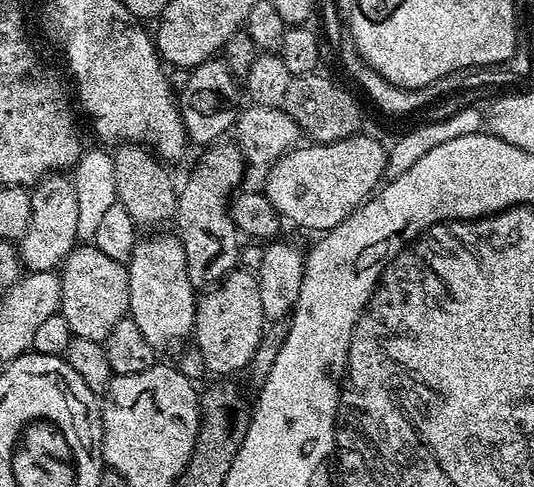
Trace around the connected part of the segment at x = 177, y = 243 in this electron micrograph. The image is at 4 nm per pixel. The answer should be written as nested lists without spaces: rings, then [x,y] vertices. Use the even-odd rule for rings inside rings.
[[[152,234],[149,240],[144,238],[137,239],[132,256],[129,258],[126,265],[128,269],[128,285],[130,286],[130,298],[128,299],[128,316],[136,323],[138,330],[142,330],[142,335],[145,336],[146,342],[150,342],[150,346],[157,350],[163,350],[168,348],[171,344],[176,344],[179,340],[184,340],[193,335],[196,327],[196,301],[198,299],[197,289],[193,288],[190,282],[190,274],[188,273],[188,267],[186,266],[186,250],[182,250],[182,242],[180,241],[179,235],[171,234],[172,236],[156,236],[160,234]]]

